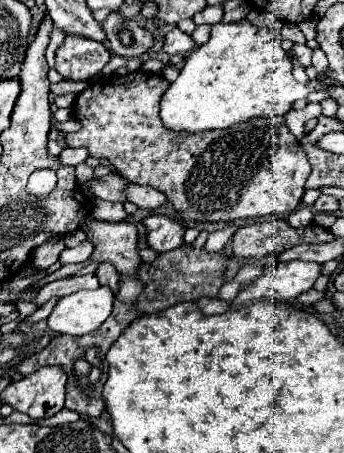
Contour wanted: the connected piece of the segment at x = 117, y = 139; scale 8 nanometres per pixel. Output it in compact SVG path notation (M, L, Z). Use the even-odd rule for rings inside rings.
M138 69L138 71L132 71L132 73L126 73L126 75L102 75L100 79L96 79L94 83L90 83L84 91L80 91L76 95L76 103L74 103L74 119L80 121L82 129L78 133L68 133L64 137L66 145L68 147L86 147L90 151L90 157L94 159L106 159L122 177L126 177L130 183L136 183L136 185L148 185L148 187L154 187L158 191L162 191L168 201L174 205L174 209L178 211L178 215L186 221L206 221L206 223L216 223L216 221L234 221L234 219L246 219L246 217L266 217L266 215L288 215L292 213L298 203L302 201L302 195L304 195L304 183L312 171L310 163L308 163L308 157L304 153L304 149L300 147L300 143L296 141L296 137L290 133L284 117L274 117L274 115L268 115L268 119L248 119L244 123L238 123L238 125L232 125L228 129L216 129L216 131L200 131L196 135L176 135L176 131L168 131L168 127L164 127L164 123L160 121L160 99L164 95L164 91L170 87L170 83L160 75L160 73L148 73L144 69Z

